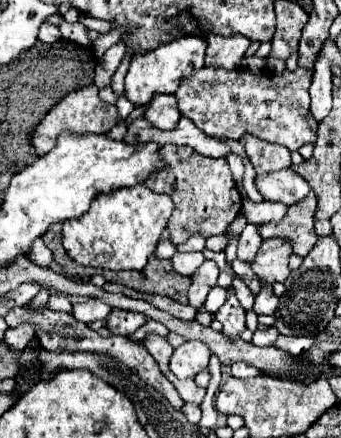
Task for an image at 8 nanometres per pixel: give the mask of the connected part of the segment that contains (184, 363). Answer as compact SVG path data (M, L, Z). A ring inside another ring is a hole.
M186 341L178 349L174 349L174 355L170 359L170 369L178 379L192 379L202 369L208 367L210 361L210 347L200 341Z

